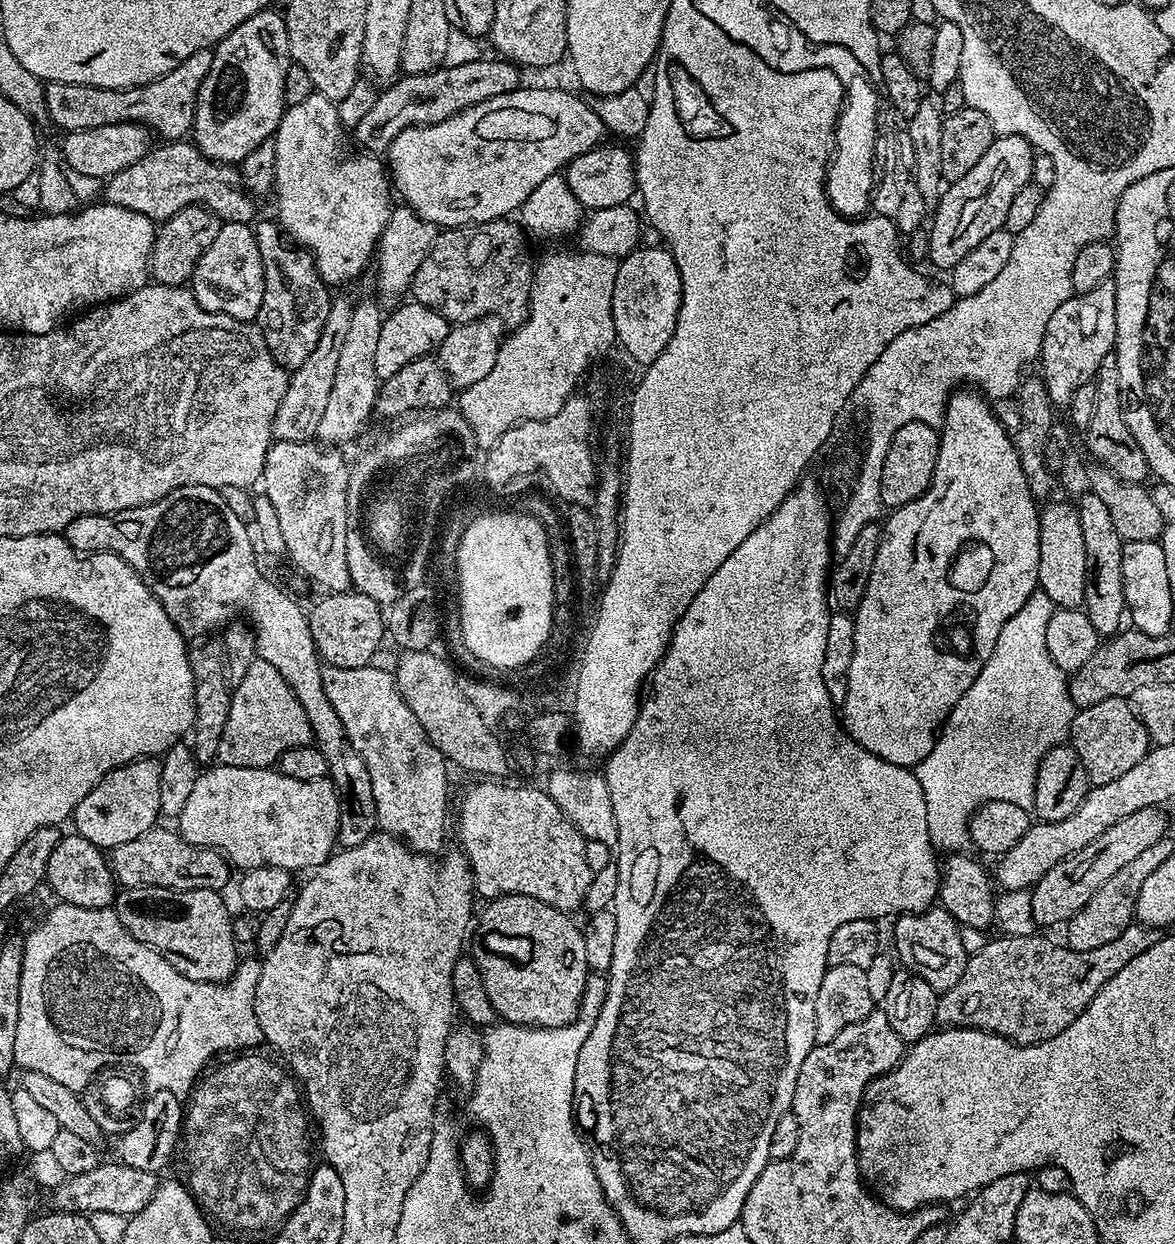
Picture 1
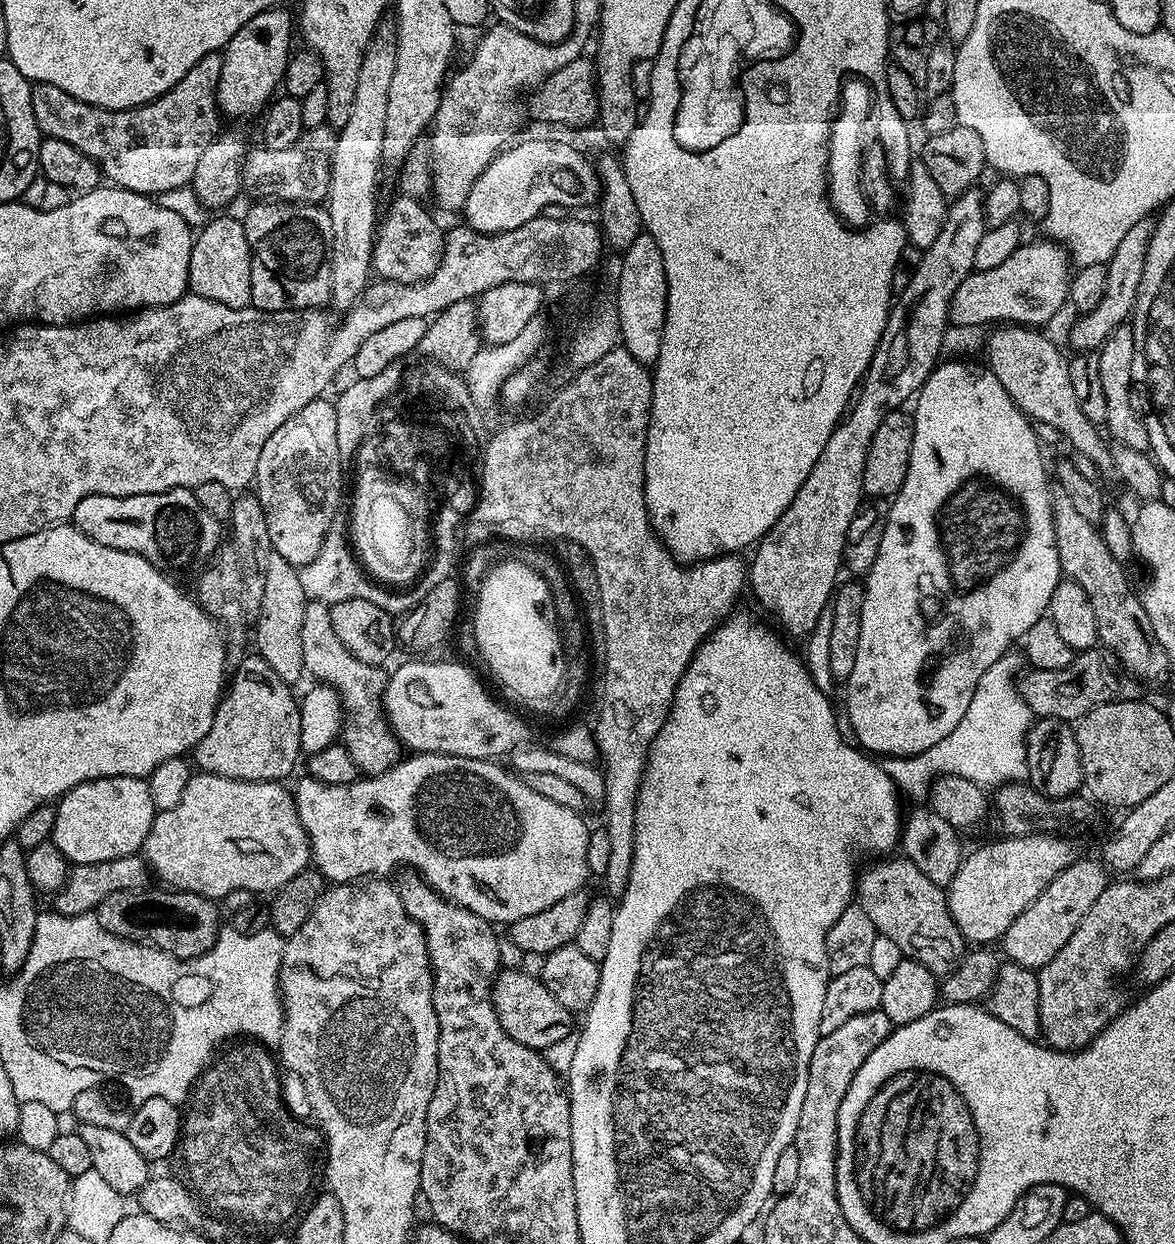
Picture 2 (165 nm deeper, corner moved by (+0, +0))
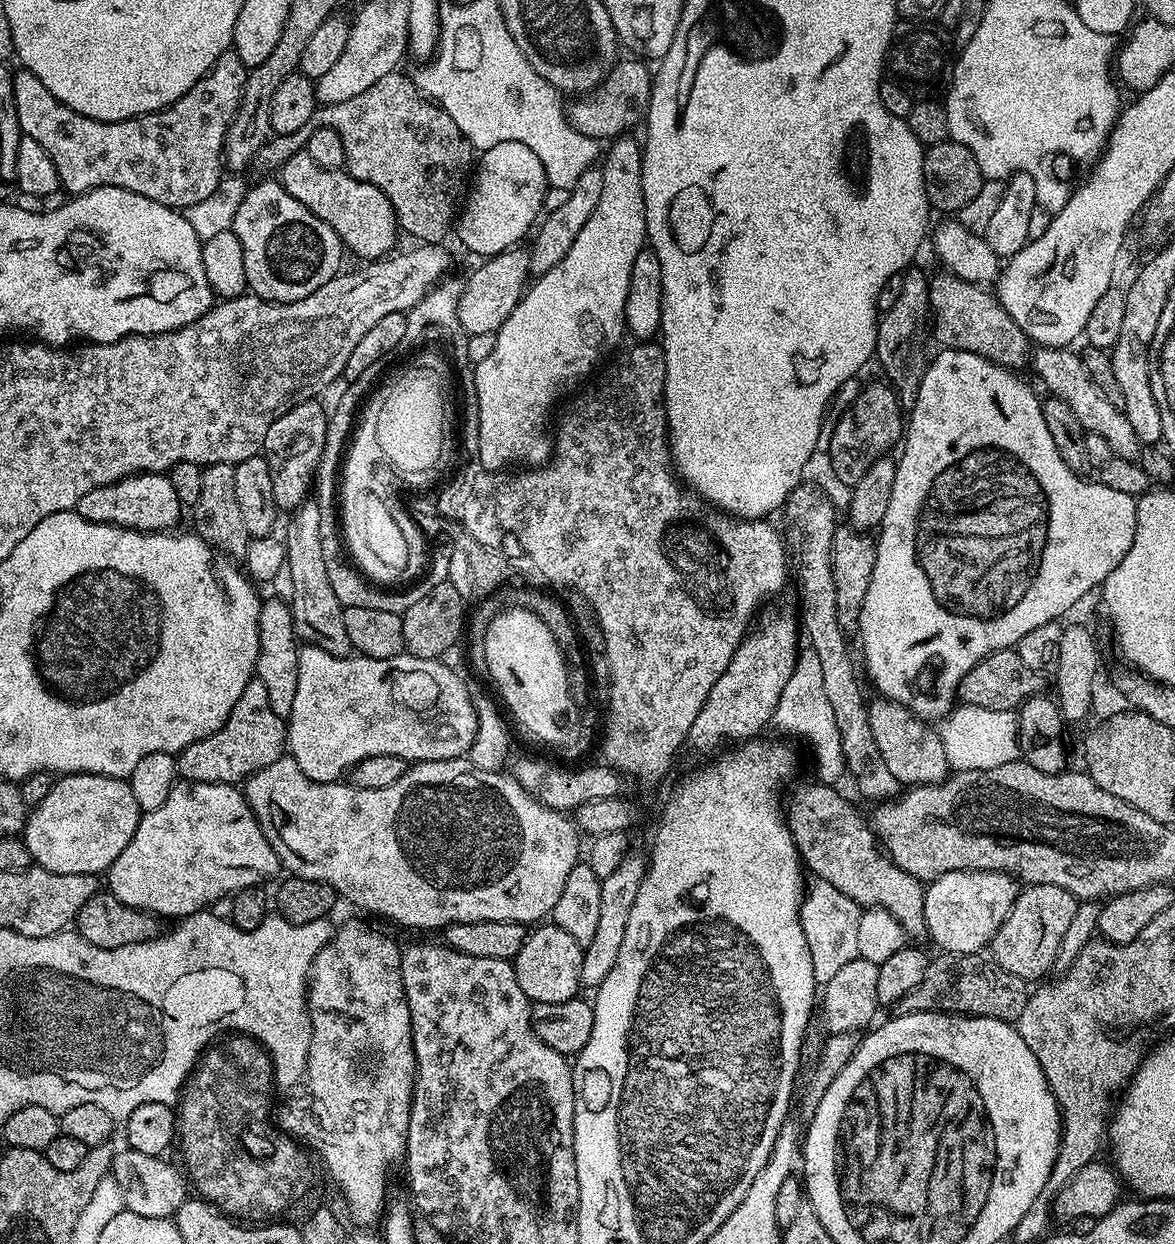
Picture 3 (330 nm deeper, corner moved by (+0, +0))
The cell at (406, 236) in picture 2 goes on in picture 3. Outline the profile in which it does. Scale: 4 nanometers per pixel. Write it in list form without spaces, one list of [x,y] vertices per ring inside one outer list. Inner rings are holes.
[[[306,151],[294,153],[281,165],[278,179],[290,198],[298,198],[298,202],[302,202],[310,214],[322,218],[322,222],[326,222],[326,226],[338,234],[341,245],[347,251],[349,248],[354,255],[361,256],[361,261],[375,262],[395,249],[392,247],[398,235],[396,214],[390,199],[377,186],[352,177],[347,170],[320,168]]]

